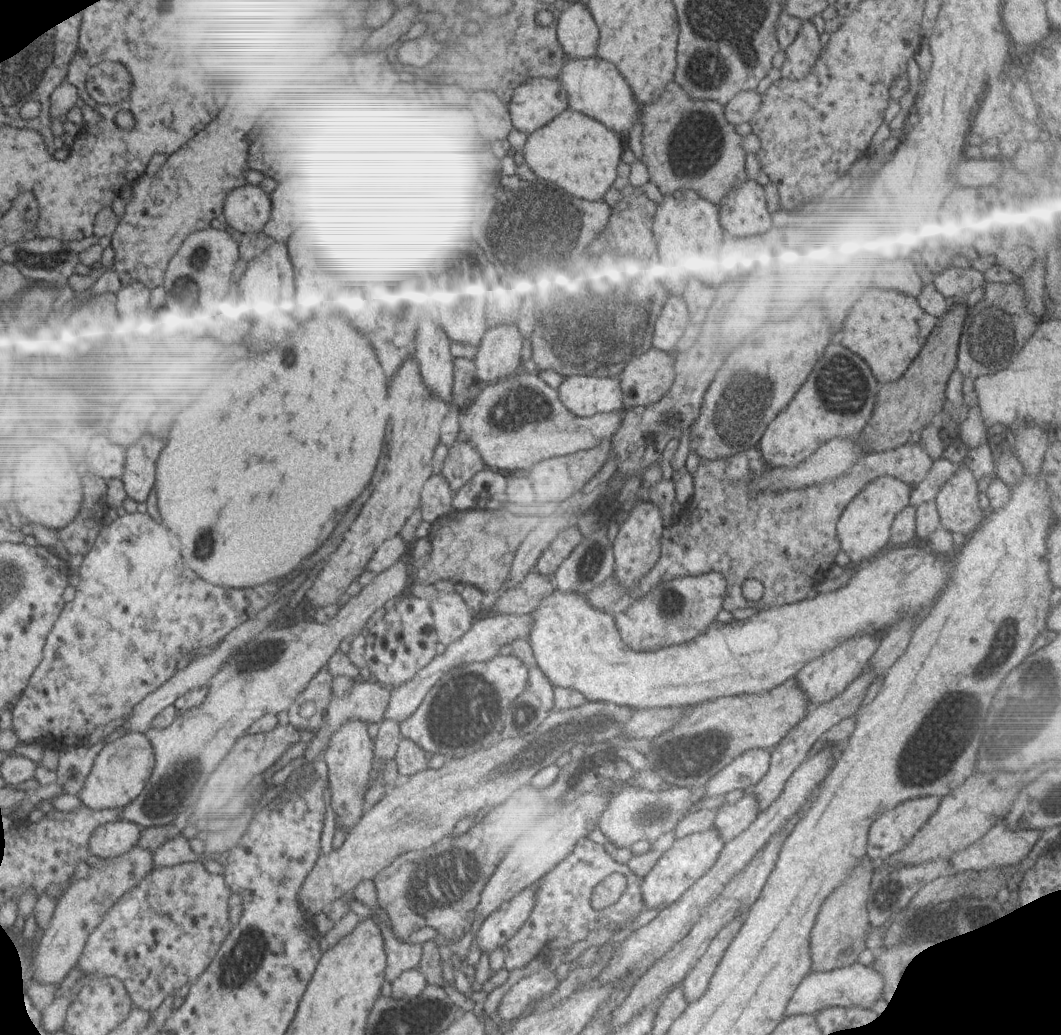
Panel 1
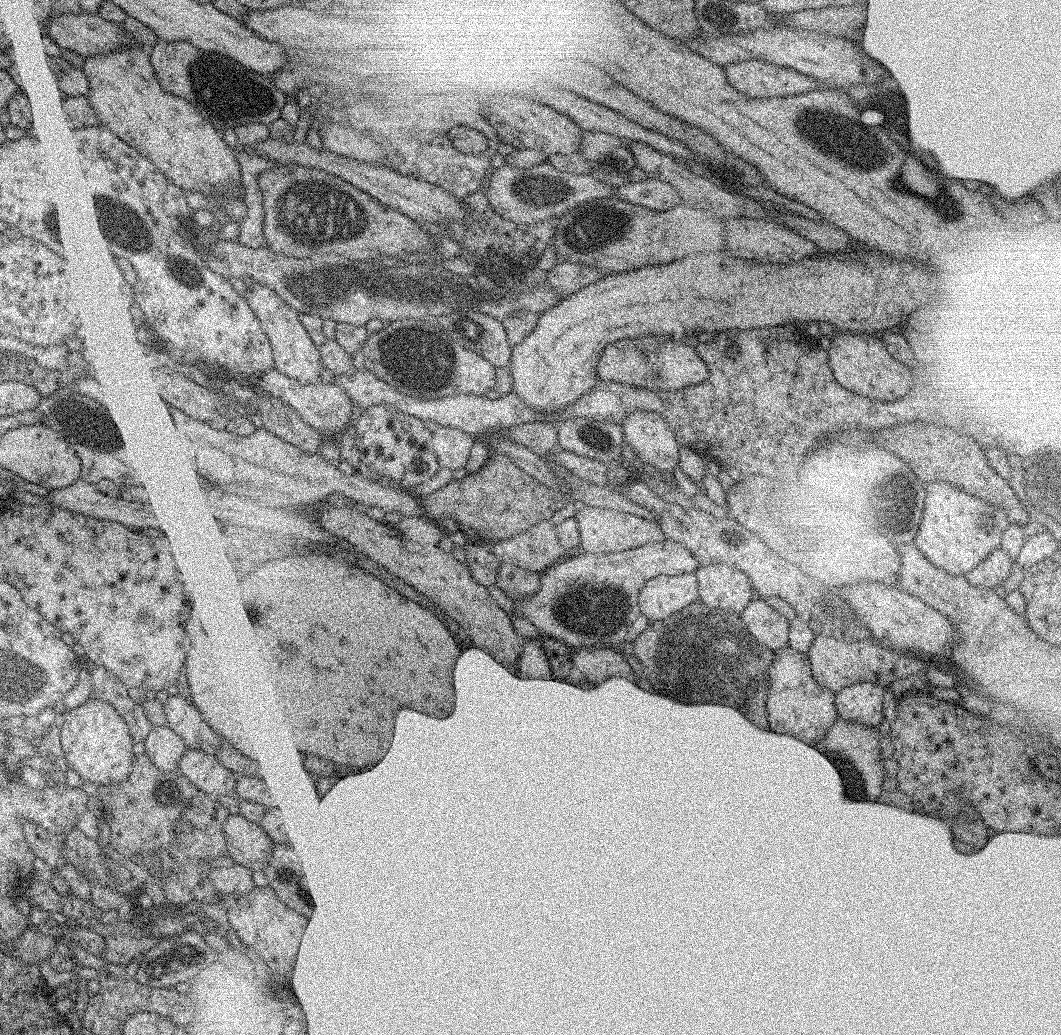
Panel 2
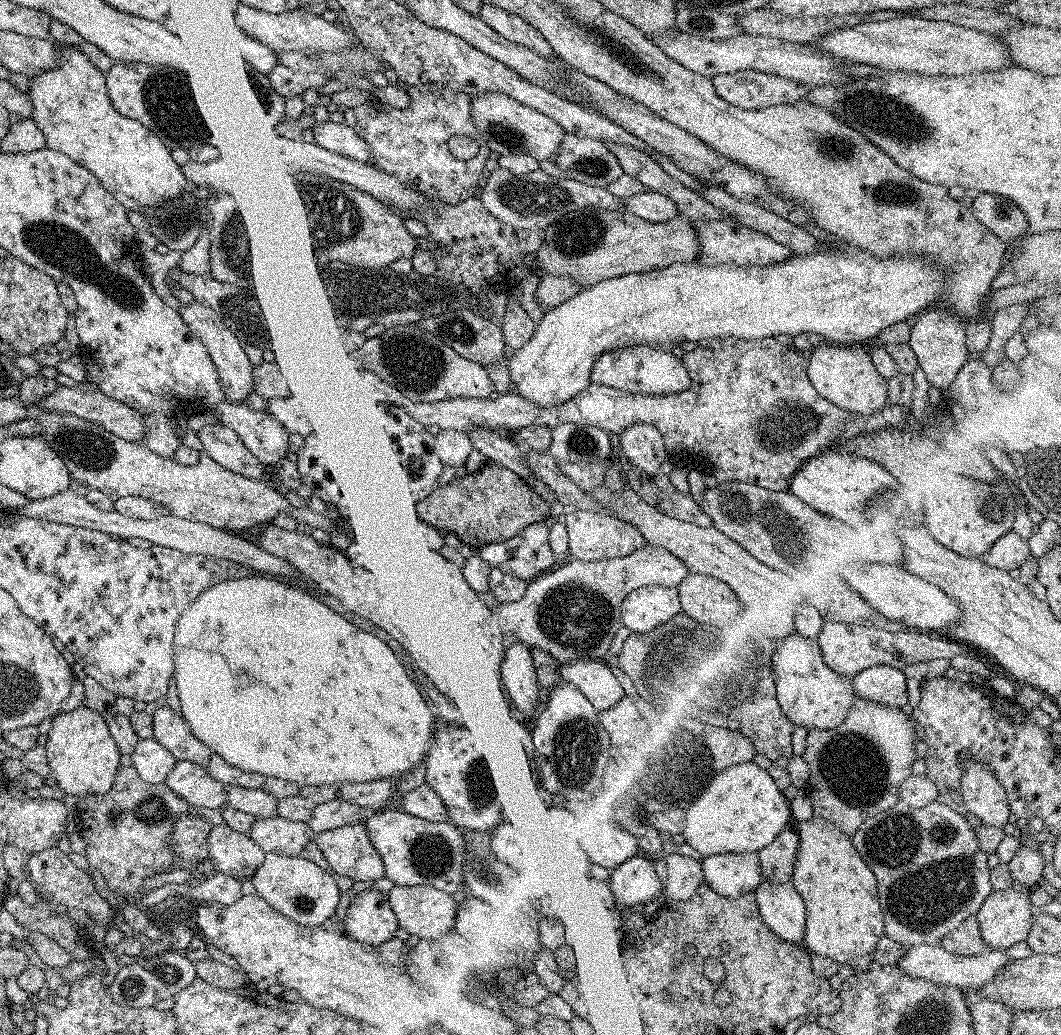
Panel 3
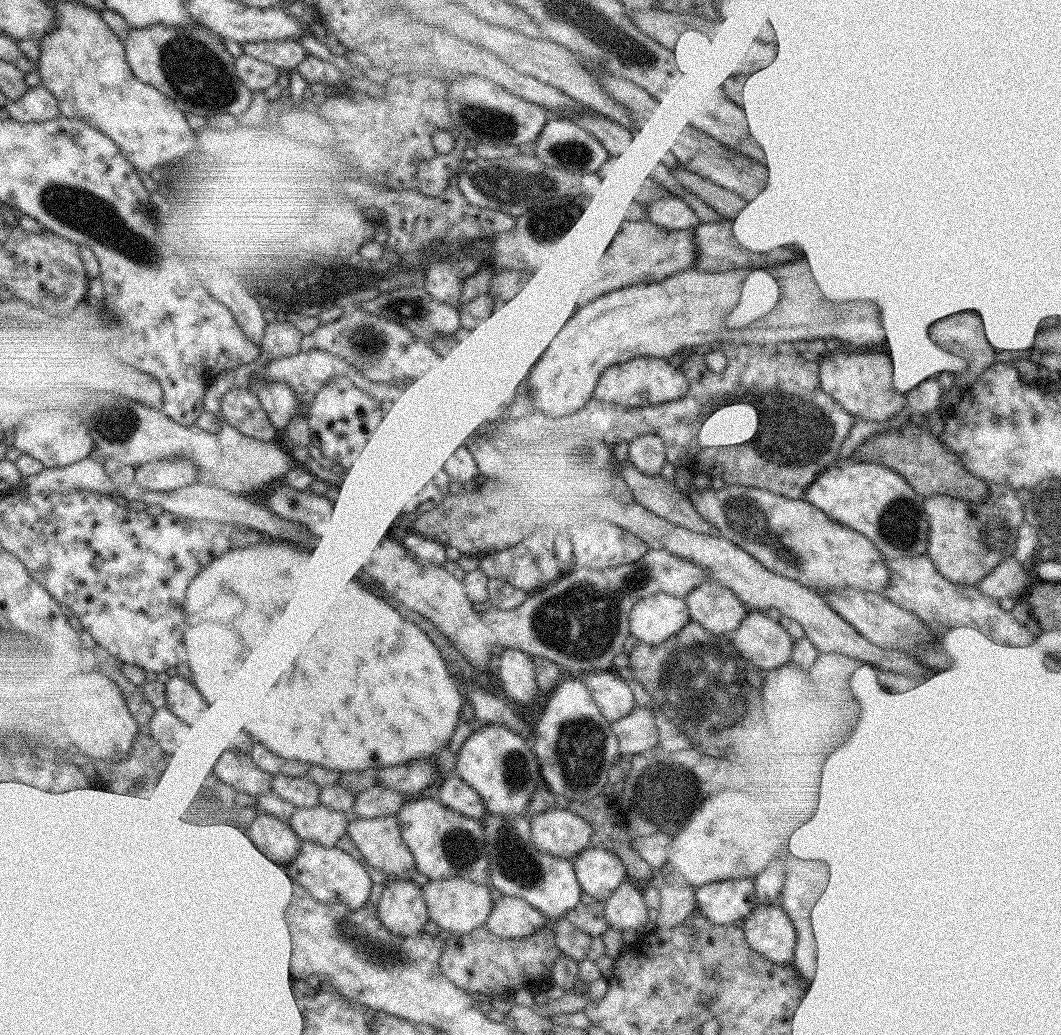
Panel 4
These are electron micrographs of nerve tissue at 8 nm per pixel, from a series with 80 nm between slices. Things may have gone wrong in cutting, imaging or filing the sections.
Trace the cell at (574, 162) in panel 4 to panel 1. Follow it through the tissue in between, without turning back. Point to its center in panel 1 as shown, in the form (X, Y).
(731, 819)

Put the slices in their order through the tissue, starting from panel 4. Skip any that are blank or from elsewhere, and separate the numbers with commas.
4, 3, 2, 1

